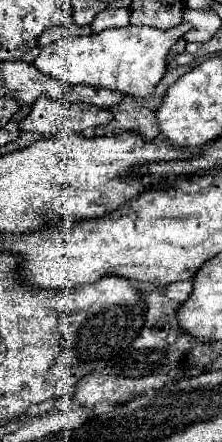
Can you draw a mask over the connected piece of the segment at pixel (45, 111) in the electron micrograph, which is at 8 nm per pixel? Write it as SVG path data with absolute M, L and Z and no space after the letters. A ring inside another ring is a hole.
M38 97L26 119L20 121L22 131L32 131L40 135L56 135L60 131L86 133L98 125L112 121L112 113L94 105L76 103L66 105L44 97Z

